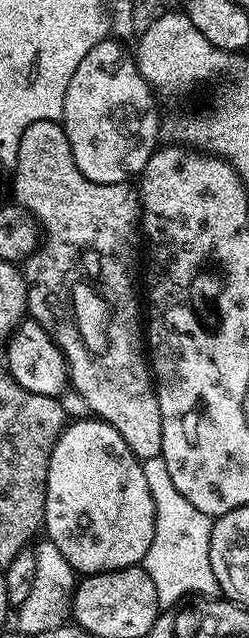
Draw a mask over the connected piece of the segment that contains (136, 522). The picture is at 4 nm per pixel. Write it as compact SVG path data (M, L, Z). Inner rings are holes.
M88 416L64 426L63 435L57 440L57 444L53 448L53 456L49 460L43 521L45 523L45 534L47 530L46 537L53 544L57 544L57 548L61 548L61 556L65 556L65 560L69 560L71 567L80 575L100 574L106 570L120 570L121 568L129 568L142 563L143 557L149 552L149 544L153 544L153 532L155 531L153 496L149 496L149 484L145 480L143 462L135 457L135 453L129 448L129 444L125 444L125 440L121 440L119 433L110 424Z

